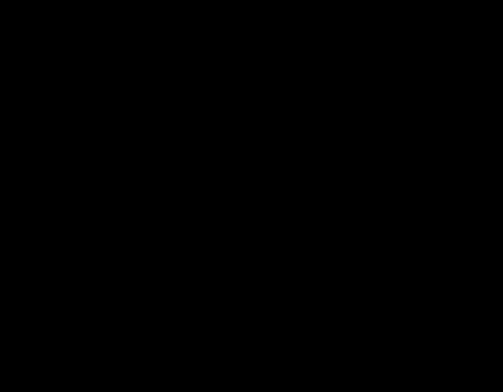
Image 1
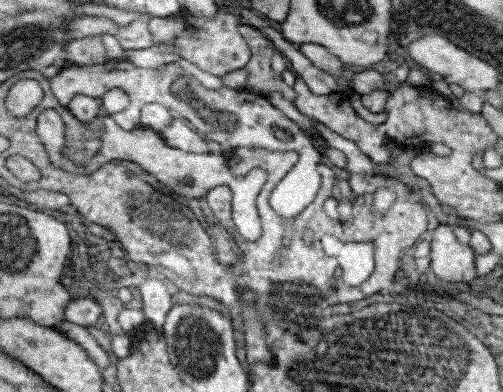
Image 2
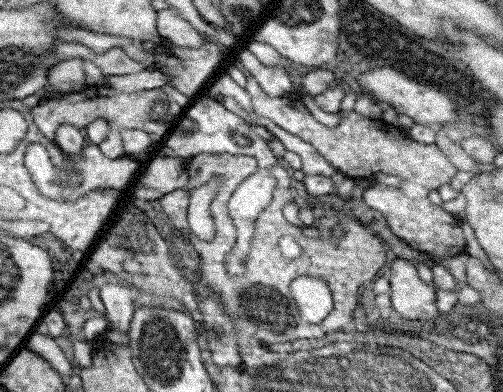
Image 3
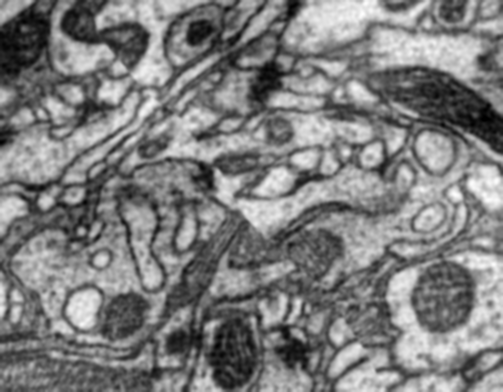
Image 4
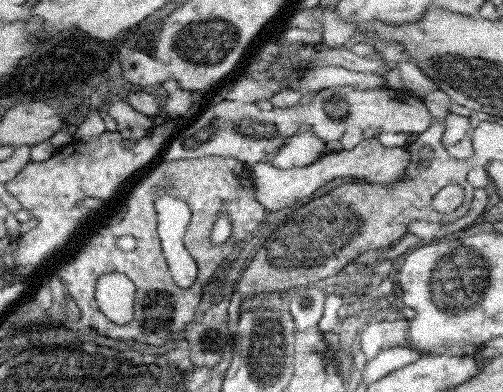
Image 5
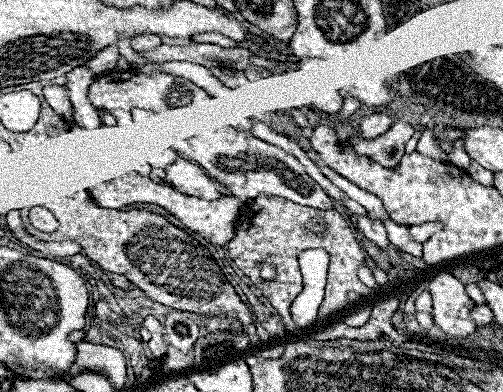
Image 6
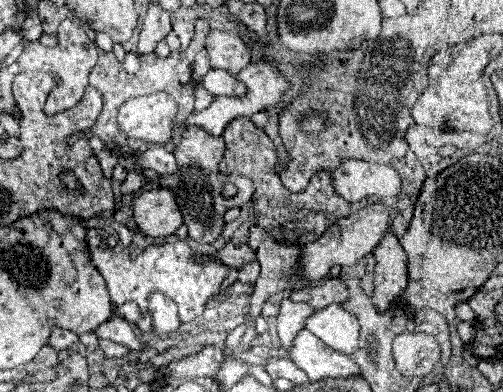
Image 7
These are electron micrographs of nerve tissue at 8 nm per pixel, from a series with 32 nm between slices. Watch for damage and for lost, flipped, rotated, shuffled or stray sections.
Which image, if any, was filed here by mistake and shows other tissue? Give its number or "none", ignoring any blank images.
7

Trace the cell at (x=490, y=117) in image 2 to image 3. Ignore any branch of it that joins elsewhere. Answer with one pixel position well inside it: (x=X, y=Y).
(x=458, y=158)

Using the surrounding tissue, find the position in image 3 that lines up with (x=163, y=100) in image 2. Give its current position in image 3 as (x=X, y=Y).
(x=144, y=126)

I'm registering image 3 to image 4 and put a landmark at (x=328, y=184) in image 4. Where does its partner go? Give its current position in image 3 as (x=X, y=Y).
(x=111, y=166)

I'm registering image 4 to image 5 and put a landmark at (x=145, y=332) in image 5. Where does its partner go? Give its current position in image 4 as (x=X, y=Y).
(x=110, y=337)

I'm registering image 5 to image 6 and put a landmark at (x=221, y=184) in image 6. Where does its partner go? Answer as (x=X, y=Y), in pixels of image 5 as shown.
(x=272, y=152)

